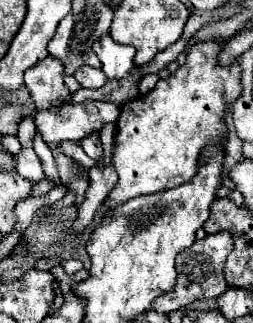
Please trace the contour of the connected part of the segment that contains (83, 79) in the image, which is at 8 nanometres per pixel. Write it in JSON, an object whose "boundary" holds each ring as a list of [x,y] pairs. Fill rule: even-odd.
{"boundary":[[[90,65],[80,67],[80,71],[76,71],[74,77],[78,79],[78,83],[82,87],[88,87],[88,89],[98,89],[108,81],[106,75],[102,73],[102,69],[96,69],[96,67],[90,67]]]}

